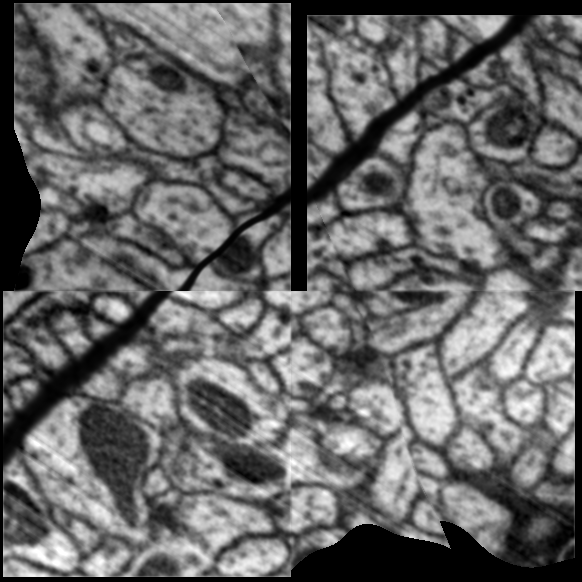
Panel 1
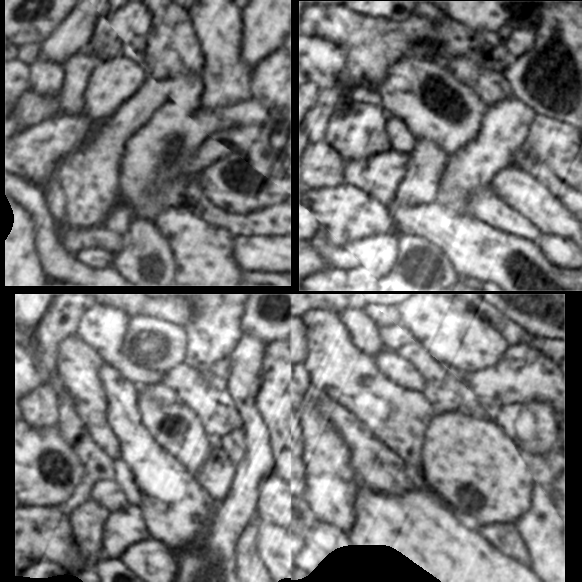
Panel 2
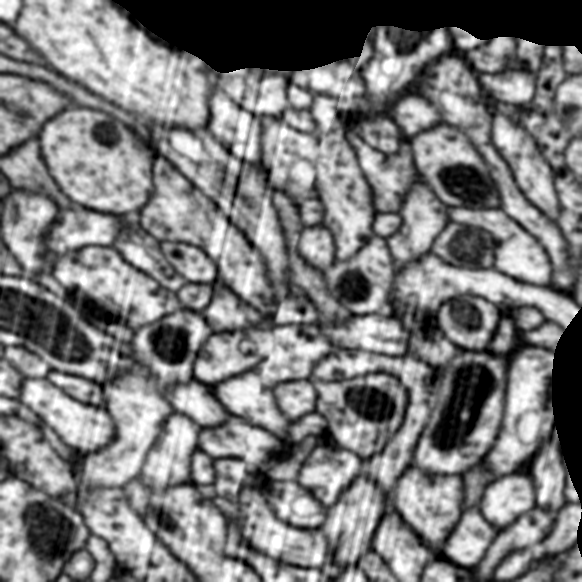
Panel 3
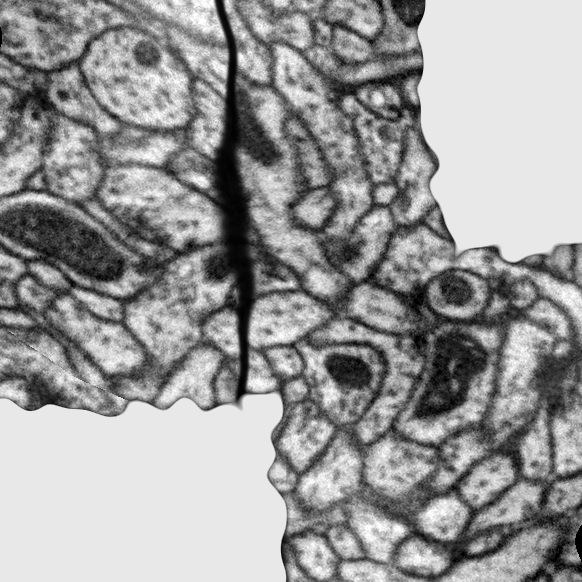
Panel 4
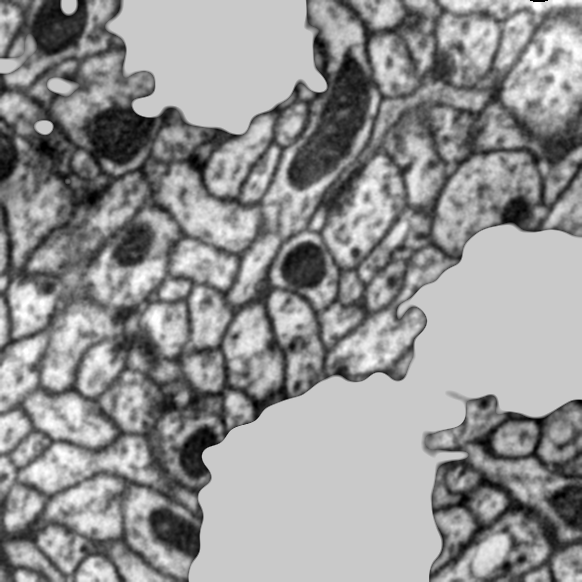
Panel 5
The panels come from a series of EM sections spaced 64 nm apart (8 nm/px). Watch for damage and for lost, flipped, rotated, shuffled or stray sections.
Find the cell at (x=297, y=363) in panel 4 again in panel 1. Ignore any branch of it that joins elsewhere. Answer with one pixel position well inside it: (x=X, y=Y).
(x=331, y=328)

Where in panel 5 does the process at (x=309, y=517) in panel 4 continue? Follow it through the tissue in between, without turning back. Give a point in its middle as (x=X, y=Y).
(x=83, y=325)

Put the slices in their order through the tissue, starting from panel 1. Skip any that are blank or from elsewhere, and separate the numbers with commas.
1, 2, 5, 3, 4

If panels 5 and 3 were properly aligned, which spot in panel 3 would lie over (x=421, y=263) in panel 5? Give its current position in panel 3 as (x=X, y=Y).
(x=160, y=226)

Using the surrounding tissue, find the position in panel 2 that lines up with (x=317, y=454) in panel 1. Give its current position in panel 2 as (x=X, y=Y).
(x=355, y=42)

